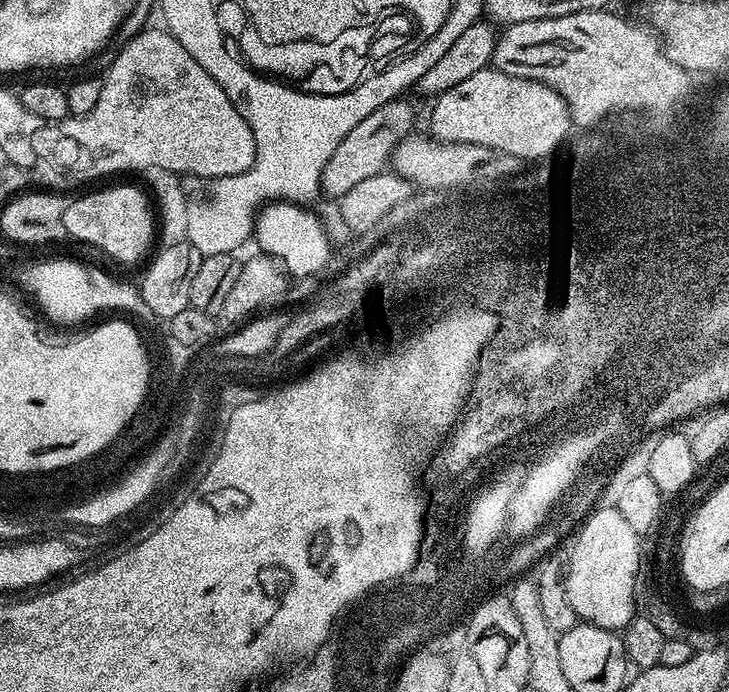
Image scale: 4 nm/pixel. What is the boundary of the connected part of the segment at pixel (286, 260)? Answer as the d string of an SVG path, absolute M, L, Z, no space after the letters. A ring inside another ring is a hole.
M269 202L261 207L254 229L255 243L260 243L259 251L272 257L279 262L289 277L312 276L315 272L320 272L328 264L328 259L334 253L334 248L330 243L329 233L325 232L323 222L319 215L312 213L313 209L299 204L289 204L287 202Z

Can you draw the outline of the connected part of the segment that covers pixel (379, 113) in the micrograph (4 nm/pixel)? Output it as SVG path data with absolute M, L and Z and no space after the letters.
M408 98L391 100L385 104L380 104L374 114L369 114L367 118L362 118L350 134L334 150L330 156L330 162L322 170L320 179L321 193L326 197L333 196L339 198L346 194L346 190L358 186L365 178L374 178L374 174L385 171L389 167L394 150L413 131L412 123L416 120L416 112L412 109L412 104Z

